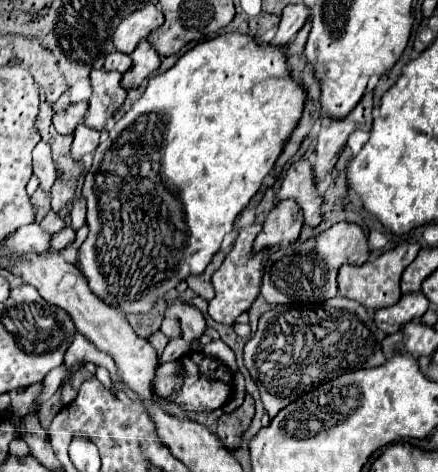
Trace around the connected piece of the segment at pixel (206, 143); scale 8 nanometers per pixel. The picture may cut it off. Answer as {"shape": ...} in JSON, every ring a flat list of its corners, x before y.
{"shape":[[227,32,211,40,205,40,195,48,191,48,189,52,185,52,167,72,151,76,141,98,135,100,135,104,123,114,123,118,113,124,113,128,109,130,109,138,97,146,93,166,85,174,83,196,87,198,89,236,79,248,79,266,85,278,89,280,91,290,109,306,117,308,121,314,127,312,139,314,139,312,149,312,157,298,165,296,169,288,175,288,189,274,201,274,211,262,211,258,217,254,217,250,221,248,223,238,233,230,233,222,237,214,247,206,251,196,261,188,263,178,273,170,275,160,285,148,285,142,289,140,289,136,299,124,305,98,307,98,307,90,291,78,285,46,259,44,253,36,239,34,239,32]]}

